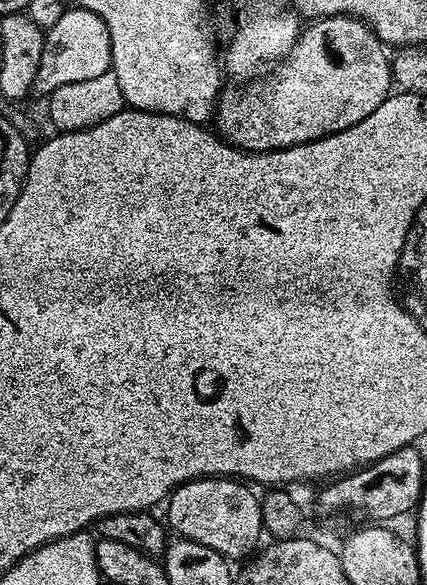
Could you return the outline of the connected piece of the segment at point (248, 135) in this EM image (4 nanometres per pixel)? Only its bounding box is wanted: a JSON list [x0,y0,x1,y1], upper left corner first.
[213,16,393,152]

